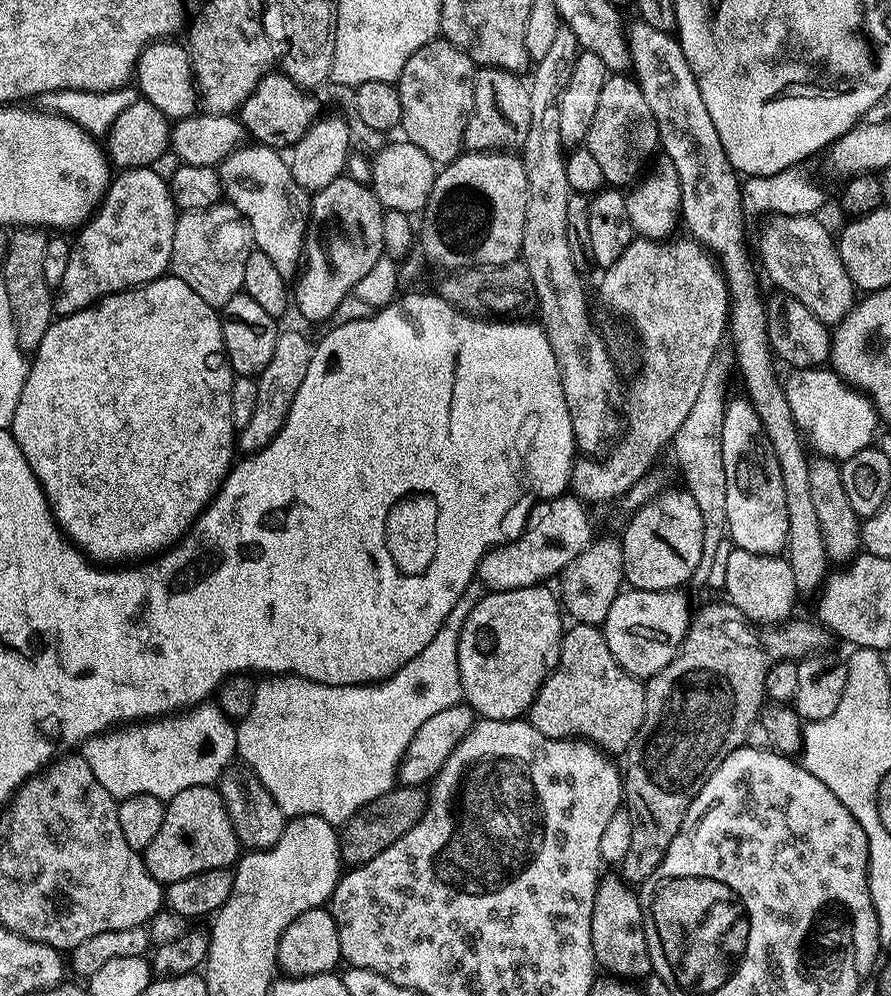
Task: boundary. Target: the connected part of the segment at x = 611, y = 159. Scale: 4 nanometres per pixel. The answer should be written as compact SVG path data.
M609 75L602 86L598 110L594 113L594 122L590 122L586 146L598 161L605 181L612 186L631 185L645 171L644 163L658 152L660 135L654 122L654 110L650 110L646 94L642 94L639 82L631 75Z

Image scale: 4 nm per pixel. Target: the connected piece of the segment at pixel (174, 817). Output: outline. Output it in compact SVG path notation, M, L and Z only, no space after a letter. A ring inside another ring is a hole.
M190 786L190 790L182 790L182 794L167 801L162 826L158 829L154 842L150 842L150 846L142 849L146 870L161 886L182 882L182 878L190 878L194 874L202 874L206 870L231 869L241 852L240 838L236 835L228 808L224 805L224 797L212 786Z

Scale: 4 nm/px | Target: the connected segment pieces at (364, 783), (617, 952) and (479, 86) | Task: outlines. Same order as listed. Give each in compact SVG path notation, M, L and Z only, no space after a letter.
M479 582L468 584L462 594L462 598L458 598L458 602L454 602L454 610L450 610L442 630L438 630L438 634L434 634L430 646L426 646L426 650L422 650L422 654L410 658L410 662L406 662L406 666L399 668L387 680L371 684L330 686L329 684L319 684L313 680L307 680L301 676L272 674L267 678L261 679L264 681L259 681L256 684L254 702L250 702L250 712L244 716L243 720L236 724L236 751L239 759L241 761L244 759L248 763L247 771L260 781L260 785L268 791L270 798L284 812L285 817L317 816L318 818L326 818L326 822L330 822L333 826L343 826L357 812L361 812L363 808L374 803L380 796L385 796L387 792L391 792L393 788L397 787L400 761L403 760L404 753L407 752L414 734L418 734L418 726L422 726L422 722L426 722L426 718L431 718L434 714L438 714L438 710L446 710L446 706L454 706L461 703L464 691L462 690L462 678L458 674L458 638L462 634L462 626L466 622L468 612L474 610L474 606L478 606L478 602L484 595L486 595L486 589L483 584Z
M605 873L601 877L595 892L594 914L591 915L591 945L597 965L603 971L618 978L642 980L651 975L652 963L645 942L643 905L633 892L617 873Z
M477 67L474 78L474 106L470 114L470 122L464 131L463 147L469 152L498 152L516 150L526 142L526 132L530 127L530 94L528 84L514 72L501 68Z

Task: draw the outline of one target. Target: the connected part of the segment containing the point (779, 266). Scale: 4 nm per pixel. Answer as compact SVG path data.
M771 215L758 240L760 260L769 280L781 293L792 296L822 323L840 324L856 301L856 287L842 265L835 237L815 215Z

